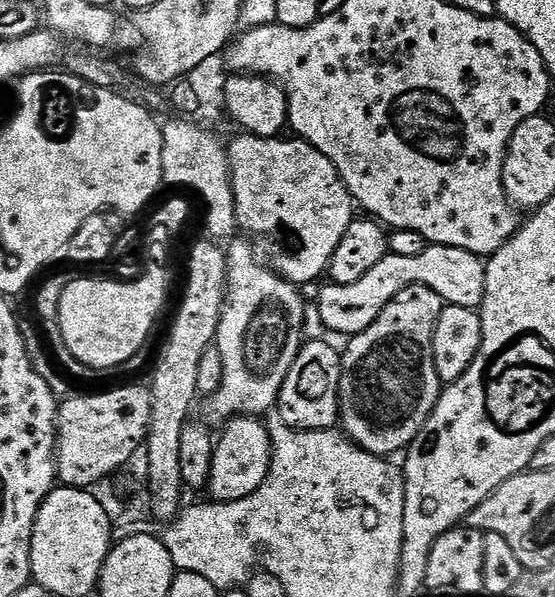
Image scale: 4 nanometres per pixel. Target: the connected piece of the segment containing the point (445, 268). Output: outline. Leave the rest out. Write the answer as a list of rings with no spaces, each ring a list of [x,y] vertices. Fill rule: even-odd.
[[[428,245],[420,255],[398,255],[389,252],[388,256],[377,263],[371,271],[366,271],[358,283],[345,285],[325,284],[326,287],[318,296],[322,320],[329,334],[348,333],[355,335],[366,331],[378,315],[406,287],[425,285],[441,297],[445,305],[470,307],[479,310],[484,302],[486,291],[486,265],[470,251],[462,251],[458,247],[445,245]]]

